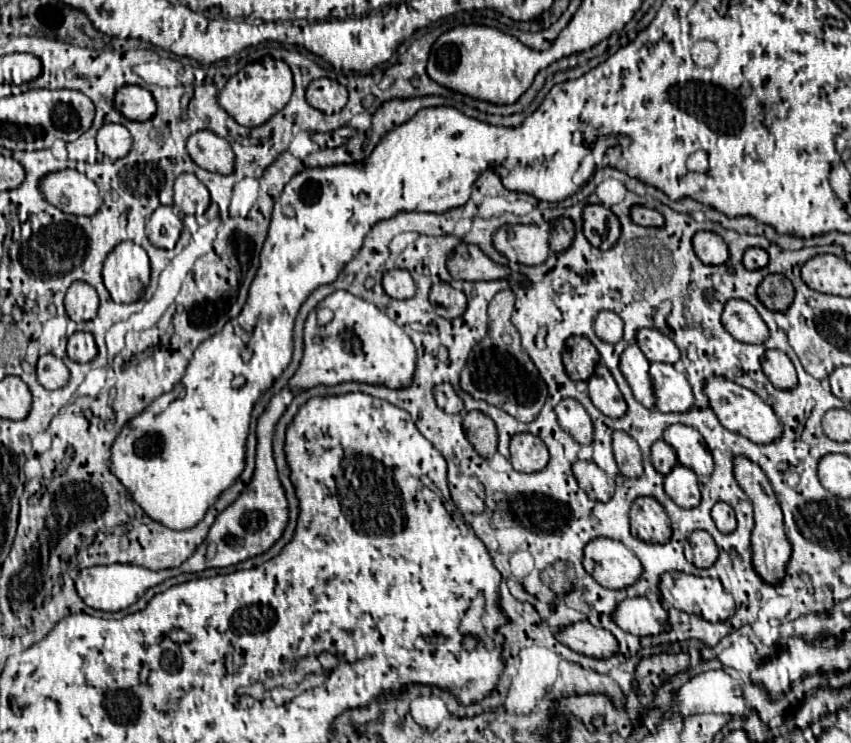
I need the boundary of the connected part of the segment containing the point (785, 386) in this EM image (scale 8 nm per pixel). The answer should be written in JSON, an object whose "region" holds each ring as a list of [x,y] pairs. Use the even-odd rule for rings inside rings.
{"region":[[[765,350],[761,358],[761,366],[765,376],[771,380],[775,388],[781,390],[791,390],[797,386],[797,374],[795,366],[791,364],[789,356],[781,350]]]}

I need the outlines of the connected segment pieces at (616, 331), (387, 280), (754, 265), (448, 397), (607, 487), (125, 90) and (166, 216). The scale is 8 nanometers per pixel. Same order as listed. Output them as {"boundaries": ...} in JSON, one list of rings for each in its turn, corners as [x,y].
{"boundaries":[[[[603,310],[597,314],[593,328],[595,328],[595,334],[607,344],[615,344],[623,336],[623,320],[609,310]]],[[[399,268],[387,270],[383,274],[383,288],[391,298],[397,298],[397,300],[405,300],[415,294],[415,282],[413,282],[411,274],[407,270],[399,270]]],[[[749,248],[743,256],[743,266],[747,270],[759,270],[759,268],[767,266],[767,260],[769,260],[769,256],[763,248]]],[[[439,384],[433,390],[435,394],[435,402],[439,408],[443,408],[449,414],[459,414],[463,410],[463,402],[459,400],[459,396],[455,394],[455,390],[451,388],[451,384]]],[[[577,460],[573,464],[573,474],[591,500],[607,502],[613,496],[613,484],[609,482],[609,476],[593,460]]],[[[123,86],[115,94],[115,108],[127,118],[145,122],[155,114],[155,100],[149,90],[141,86]]],[[[159,206],[149,218],[145,232],[153,246],[173,250],[175,242],[179,240],[181,228],[183,228],[181,216],[171,206]]]]}

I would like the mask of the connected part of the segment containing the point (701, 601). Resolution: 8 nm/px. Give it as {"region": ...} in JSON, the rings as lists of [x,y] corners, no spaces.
{"region":[[[665,572],[659,580],[659,590],[665,602],[673,604],[673,608],[683,610],[687,614],[703,616],[709,622],[725,620],[733,614],[735,606],[729,602],[725,594],[725,608],[721,608],[723,598],[713,598],[705,580],[699,576],[691,576],[685,572]]]}

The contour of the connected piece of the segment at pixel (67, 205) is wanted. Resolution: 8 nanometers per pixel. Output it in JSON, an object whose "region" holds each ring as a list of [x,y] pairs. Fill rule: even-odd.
{"region":[[[59,170],[39,180],[39,190],[55,208],[65,214],[95,214],[101,206],[97,186],[77,170]]]}

